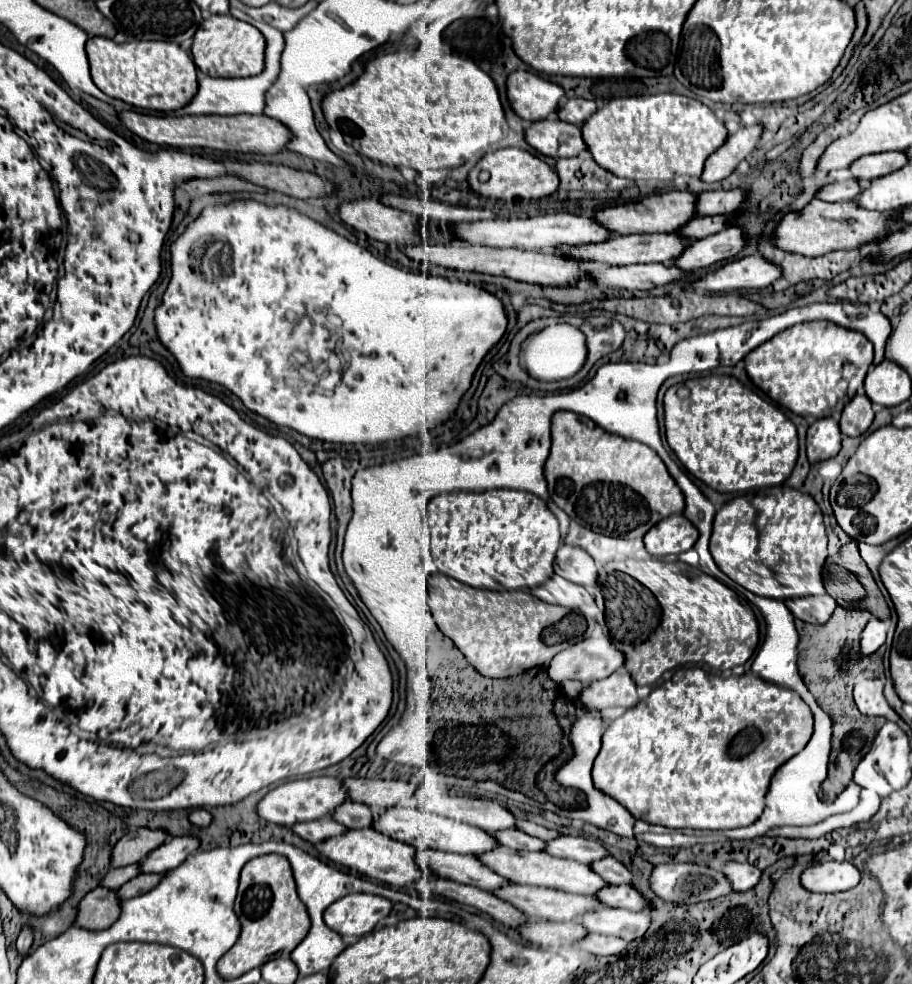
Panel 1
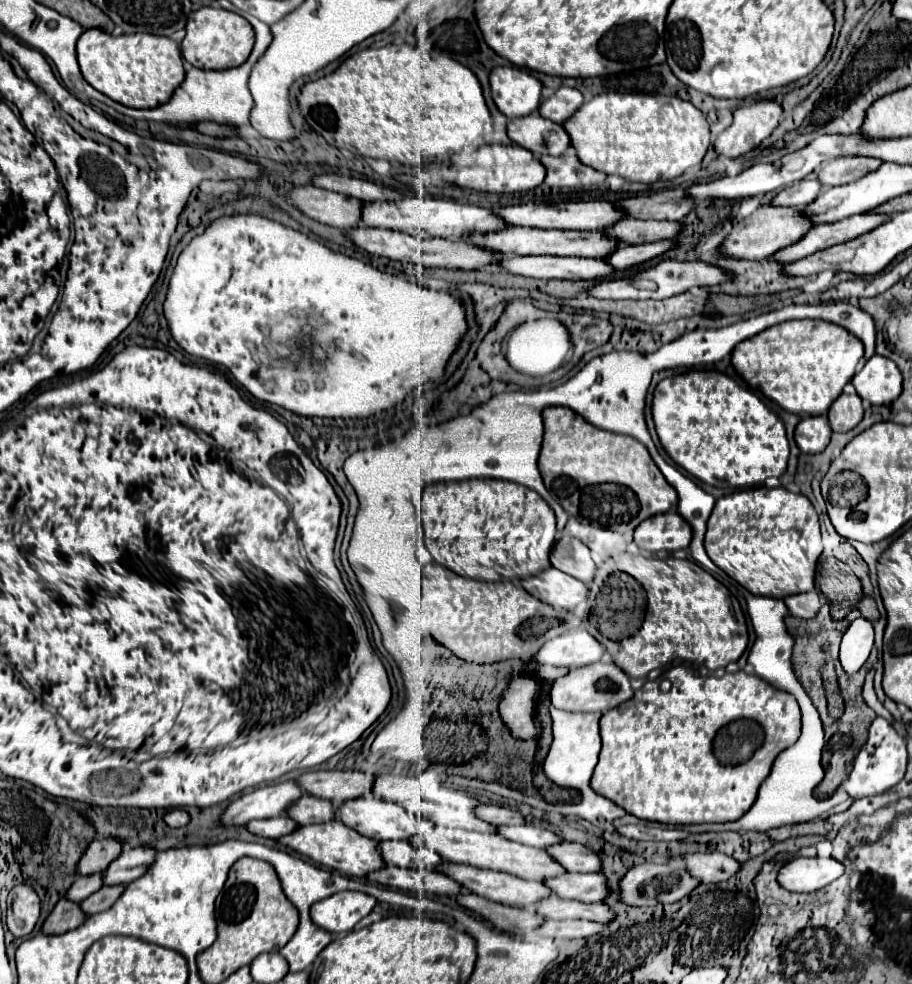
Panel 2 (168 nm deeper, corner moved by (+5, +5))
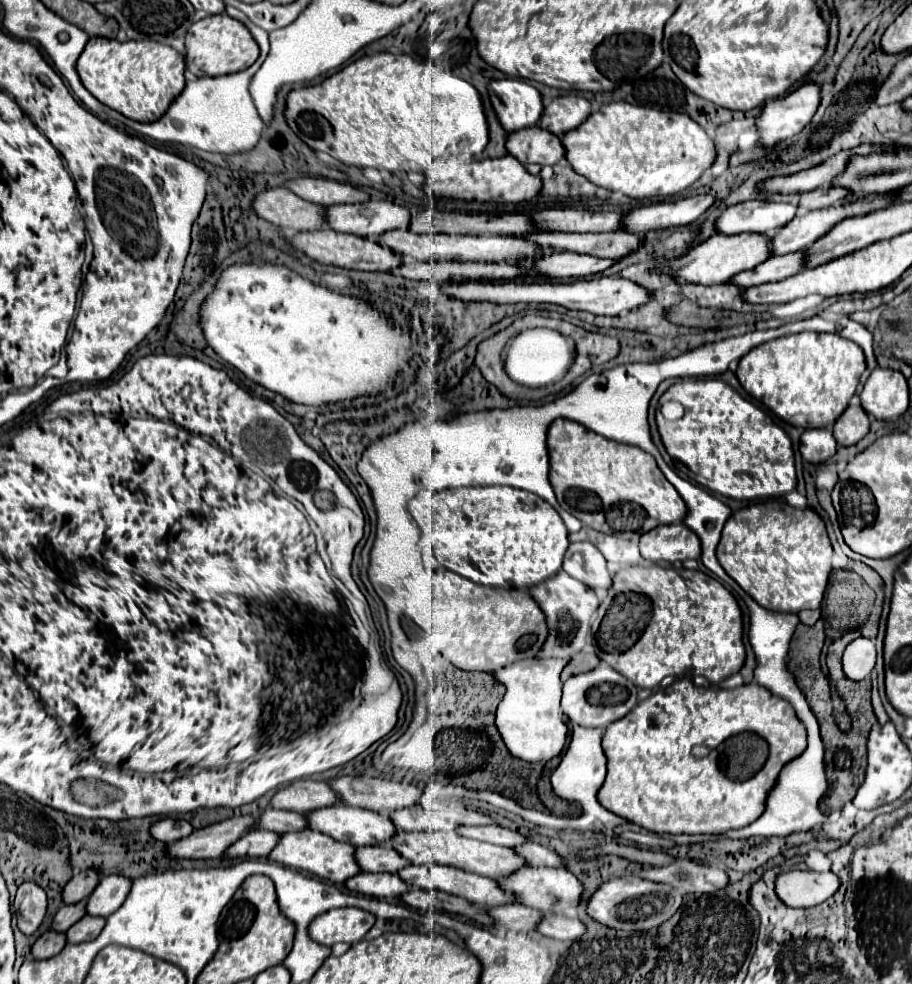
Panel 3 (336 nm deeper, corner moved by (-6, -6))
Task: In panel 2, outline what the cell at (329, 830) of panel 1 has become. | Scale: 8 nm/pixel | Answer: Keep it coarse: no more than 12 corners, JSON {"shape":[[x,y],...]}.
{"shape":[[288,816],[252,820],[256,836],[282,838],[298,828]]}

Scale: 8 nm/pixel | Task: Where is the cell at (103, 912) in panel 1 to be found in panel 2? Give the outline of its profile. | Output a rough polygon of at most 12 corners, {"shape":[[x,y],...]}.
{"shape":[[62,898],[42,932],[64,934],[88,920],[78,902]]}

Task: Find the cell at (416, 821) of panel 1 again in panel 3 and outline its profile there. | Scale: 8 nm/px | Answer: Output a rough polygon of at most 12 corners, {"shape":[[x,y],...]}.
{"shape":[[347,805],[307,813],[307,827],[353,847],[397,833],[385,815]]}

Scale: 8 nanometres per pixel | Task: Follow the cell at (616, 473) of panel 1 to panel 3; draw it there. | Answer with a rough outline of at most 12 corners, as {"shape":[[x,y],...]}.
{"shape":[[555,419],[549,481],[583,525],[637,539],[683,521],[643,449]]}

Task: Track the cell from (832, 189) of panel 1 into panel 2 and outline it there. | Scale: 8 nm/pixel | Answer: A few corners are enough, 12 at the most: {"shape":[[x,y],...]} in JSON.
{"shape":[[816,178],[786,186],[772,204],[804,208],[822,186]]}

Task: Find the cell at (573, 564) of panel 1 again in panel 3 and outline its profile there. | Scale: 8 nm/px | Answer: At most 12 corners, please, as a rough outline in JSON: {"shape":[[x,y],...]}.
{"shape":[[589,541],[569,545],[563,569],[591,589],[609,589],[603,555]]}

